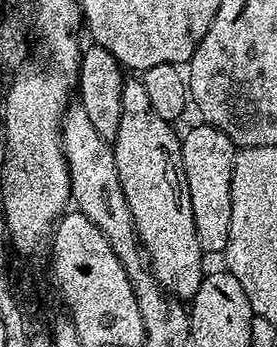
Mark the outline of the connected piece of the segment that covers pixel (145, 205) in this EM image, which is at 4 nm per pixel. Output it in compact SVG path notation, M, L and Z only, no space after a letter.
M126 78L123 117L119 120L119 133L111 140L115 169L135 221L137 242L153 280L168 294L189 301L205 278L207 266L199 236L195 234L195 217L191 217L191 193L183 173L181 135L173 132L173 127L170 120L159 117L159 113L151 109L151 100L147 98L147 89L143 89L140 78Z

